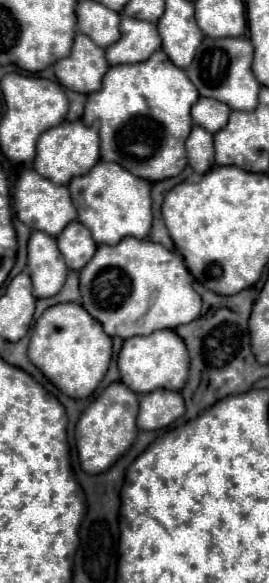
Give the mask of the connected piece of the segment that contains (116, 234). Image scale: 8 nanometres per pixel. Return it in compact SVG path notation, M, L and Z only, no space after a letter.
M96 163L92 171L72 179L68 189L72 193L72 201L76 203L80 223L84 223L92 231L96 243L116 245L120 239L128 235L136 239L148 237L152 225L150 183L144 183L144 179L136 179L118 163Z

